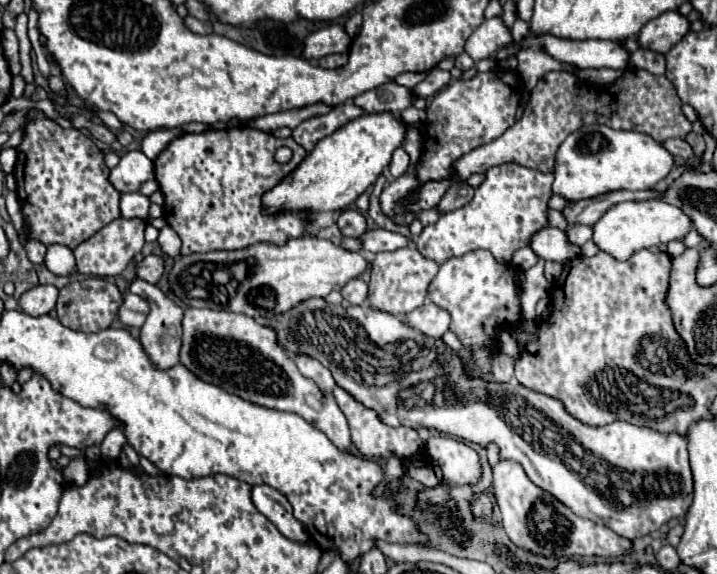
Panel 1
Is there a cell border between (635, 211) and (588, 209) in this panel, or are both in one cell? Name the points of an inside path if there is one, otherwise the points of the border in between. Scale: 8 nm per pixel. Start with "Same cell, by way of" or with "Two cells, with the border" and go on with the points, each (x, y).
Two cells, with the border (593, 227), (616, 204), (629, 201), (662, 199)

